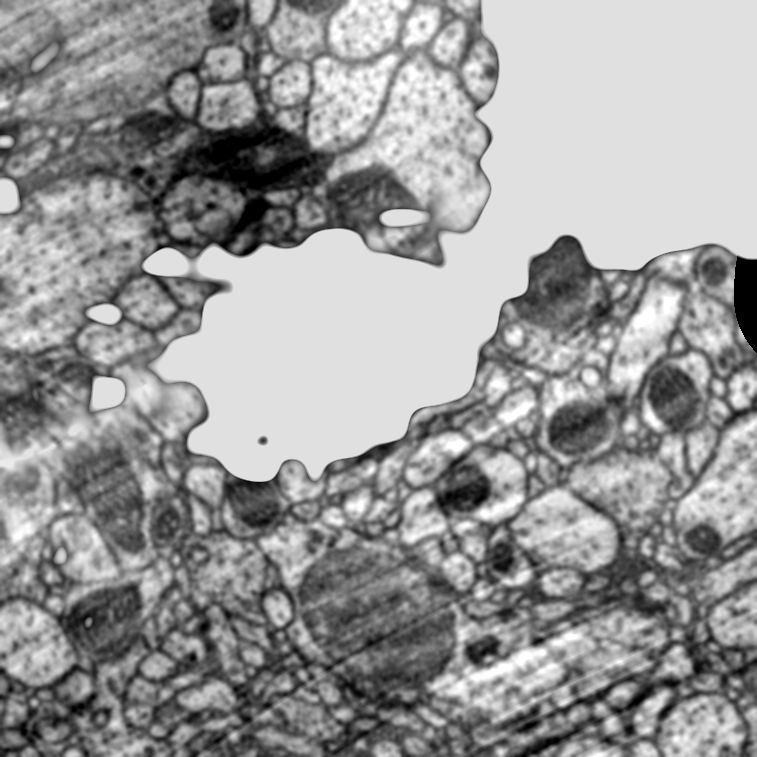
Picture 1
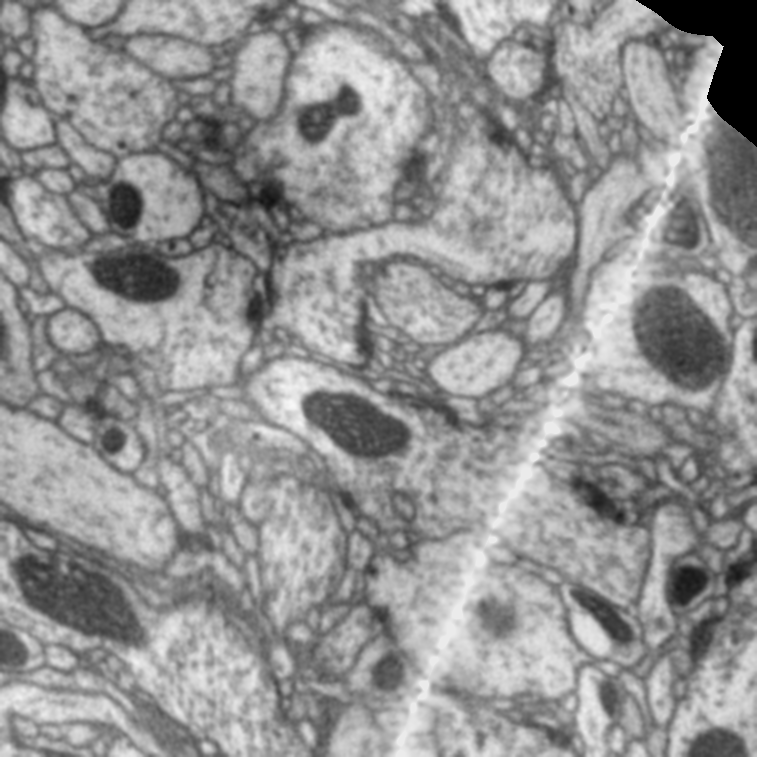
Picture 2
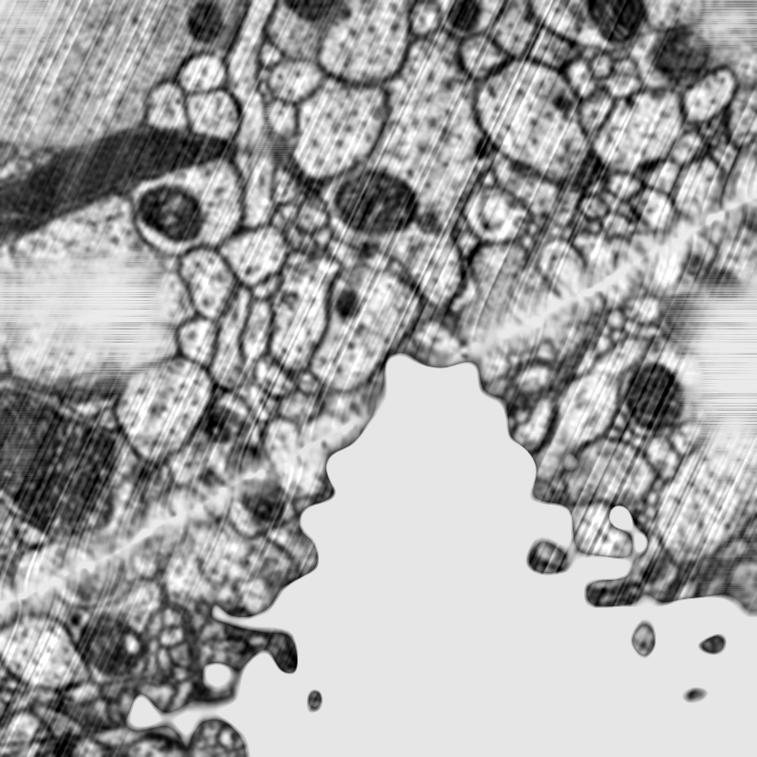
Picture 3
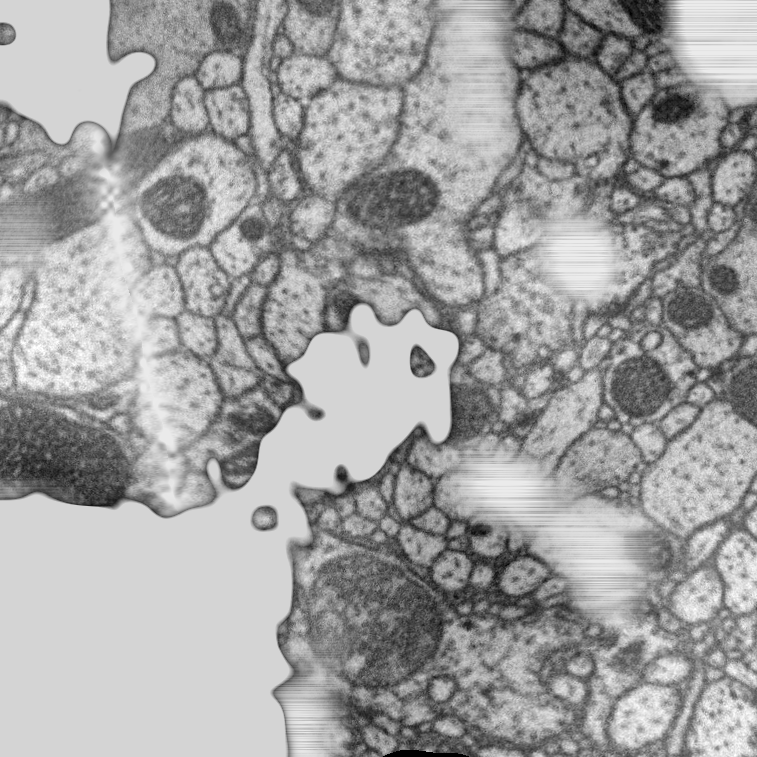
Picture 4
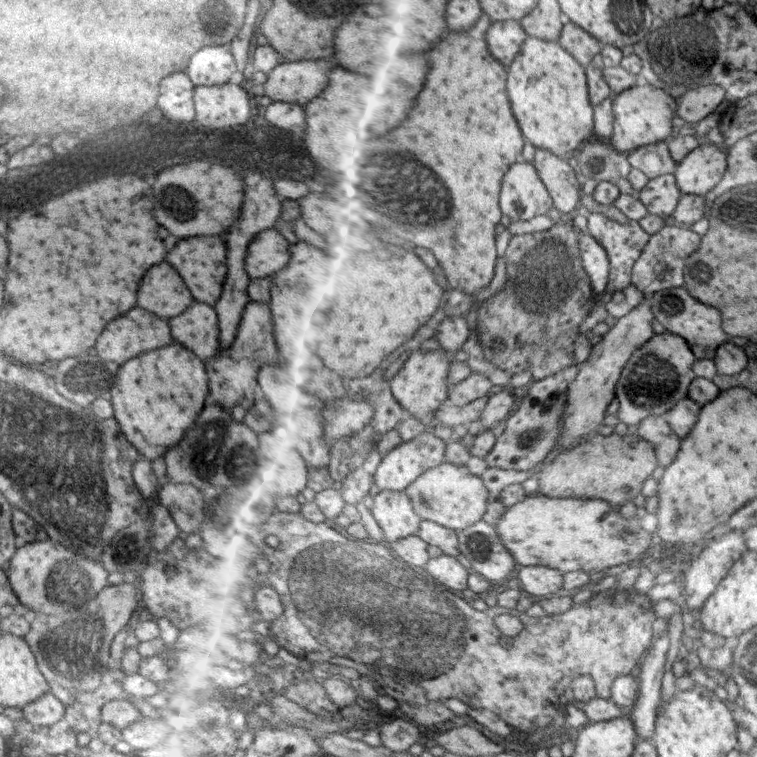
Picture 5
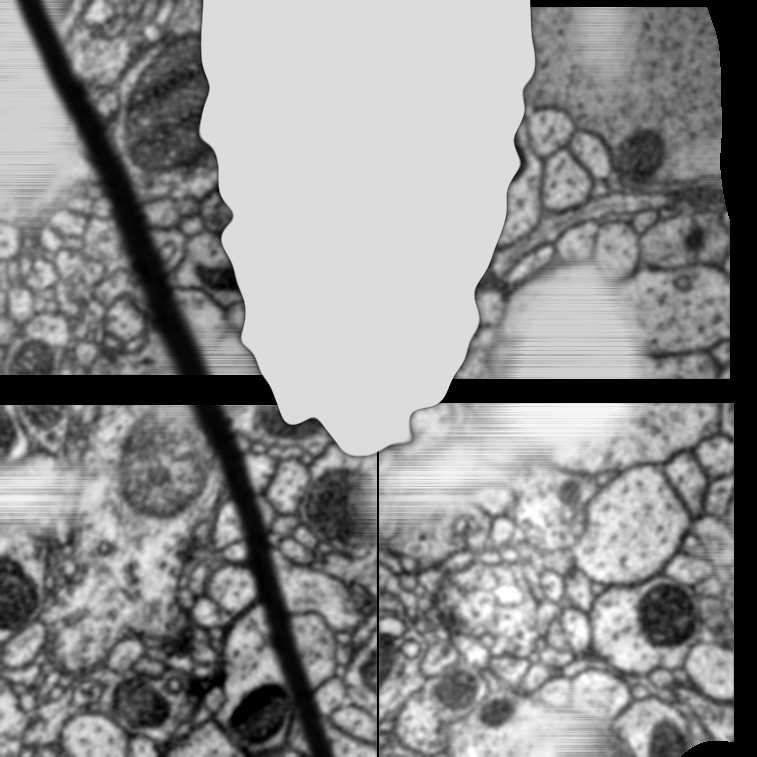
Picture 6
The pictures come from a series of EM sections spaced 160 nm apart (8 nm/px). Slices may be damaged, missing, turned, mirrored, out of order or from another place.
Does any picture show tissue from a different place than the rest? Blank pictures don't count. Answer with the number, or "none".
2

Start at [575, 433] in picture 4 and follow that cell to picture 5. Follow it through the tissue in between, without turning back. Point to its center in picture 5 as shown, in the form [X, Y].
[593, 390]

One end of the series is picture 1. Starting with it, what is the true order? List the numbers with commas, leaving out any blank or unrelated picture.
1, 5, 3, 4, 6

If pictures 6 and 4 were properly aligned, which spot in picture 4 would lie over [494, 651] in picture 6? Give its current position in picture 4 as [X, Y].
[665, 274]

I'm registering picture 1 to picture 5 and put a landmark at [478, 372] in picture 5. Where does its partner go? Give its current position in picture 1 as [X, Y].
[503, 361]

